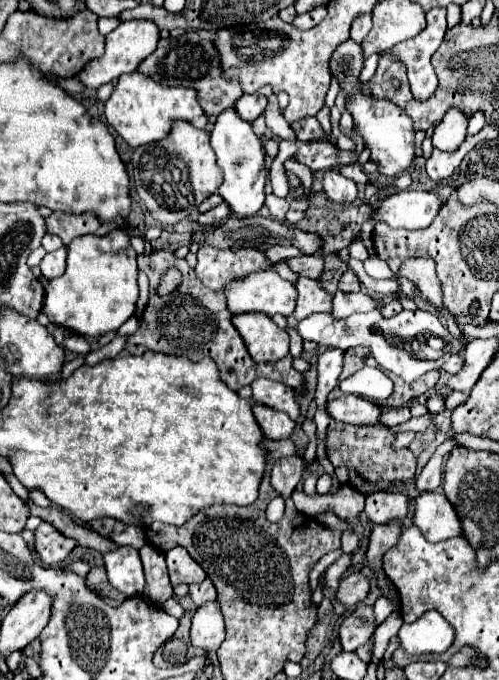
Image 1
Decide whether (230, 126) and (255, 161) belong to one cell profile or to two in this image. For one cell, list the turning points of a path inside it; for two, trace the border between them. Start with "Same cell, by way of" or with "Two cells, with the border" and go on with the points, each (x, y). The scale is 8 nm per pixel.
Same cell, by way of (243, 144)

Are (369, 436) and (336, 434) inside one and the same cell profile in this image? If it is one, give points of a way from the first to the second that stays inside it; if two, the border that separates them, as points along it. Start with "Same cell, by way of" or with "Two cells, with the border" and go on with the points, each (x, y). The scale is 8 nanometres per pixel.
Same cell, by way of (359, 443)

